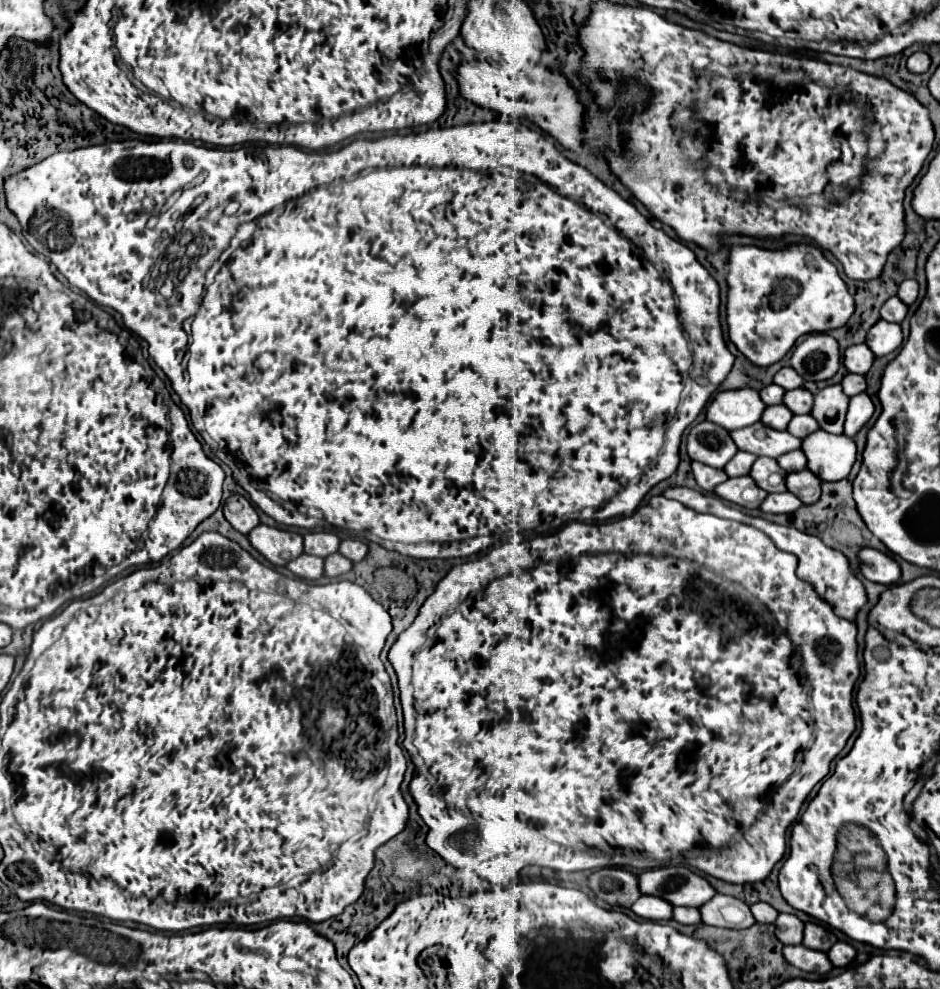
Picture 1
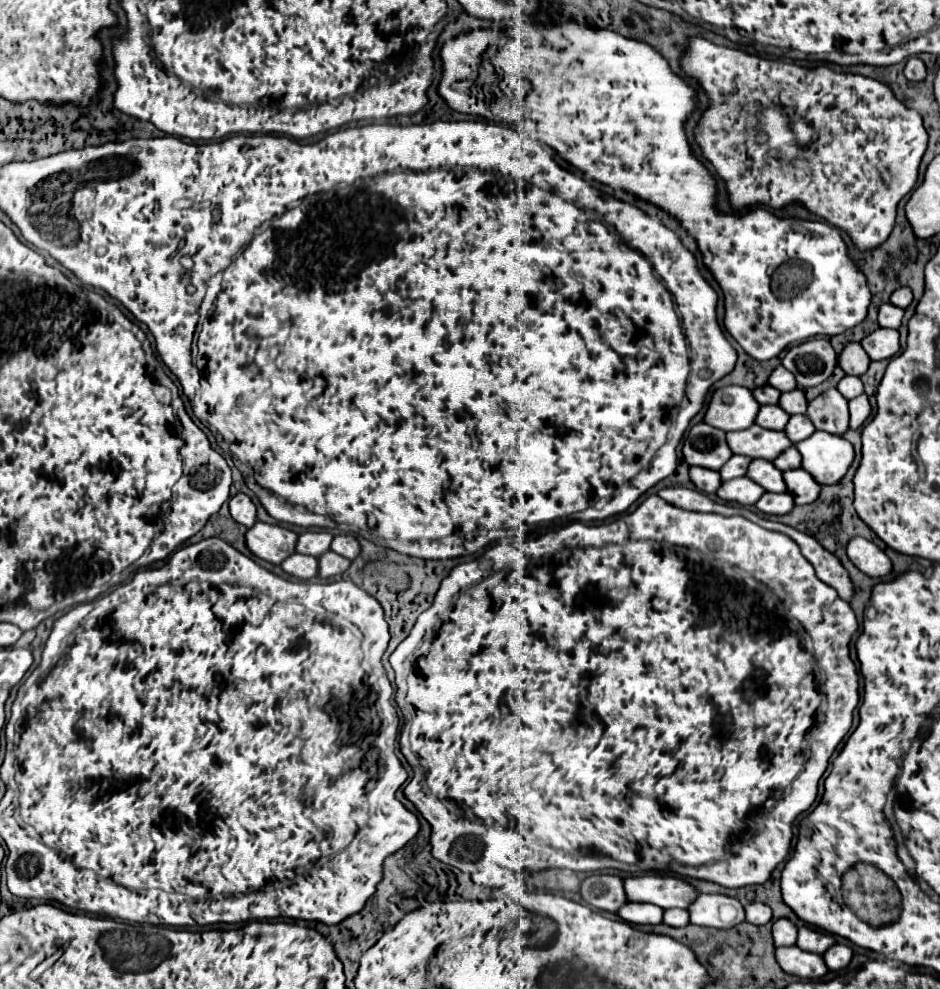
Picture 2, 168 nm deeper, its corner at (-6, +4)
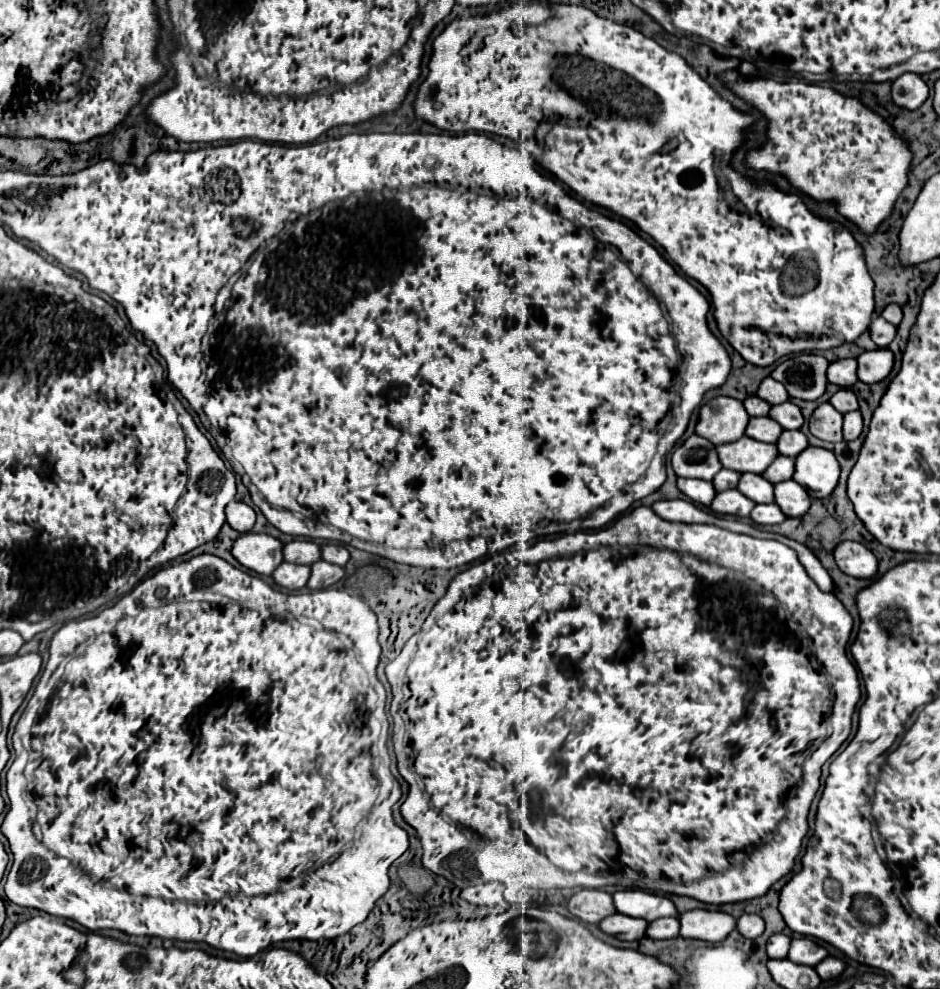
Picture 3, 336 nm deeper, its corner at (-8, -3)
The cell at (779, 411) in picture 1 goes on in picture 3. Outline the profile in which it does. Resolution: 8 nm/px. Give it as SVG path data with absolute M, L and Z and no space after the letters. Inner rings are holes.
M765 416L765 418L751 418L749 426L745 430L745 434L749 438L761 440L761 442L777 442L781 432L783 432L783 428L769 416Z

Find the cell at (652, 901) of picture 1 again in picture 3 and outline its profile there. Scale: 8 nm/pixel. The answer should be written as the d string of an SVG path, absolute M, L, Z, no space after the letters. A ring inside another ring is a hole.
M617 912L617 914L611 914L609 918L605 918L599 926L601 926L603 932L631 942L631 940L643 938L649 924L641 918L631 918L631 916L625 916L625 914Z

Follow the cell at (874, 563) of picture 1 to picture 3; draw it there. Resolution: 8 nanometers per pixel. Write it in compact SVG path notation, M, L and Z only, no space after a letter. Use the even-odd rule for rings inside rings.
M841 542L833 554L835 554L837 566L853 578L867 580L877 574L877 568L879 568L877 558L873 556L871 550L867 550L859 542Z

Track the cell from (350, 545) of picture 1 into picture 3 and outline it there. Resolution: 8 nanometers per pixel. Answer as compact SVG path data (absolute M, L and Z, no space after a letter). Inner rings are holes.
M323 544L321 546L321 558L331 562L331 564L337 564L337 566L347 566L351 554L341 544Z

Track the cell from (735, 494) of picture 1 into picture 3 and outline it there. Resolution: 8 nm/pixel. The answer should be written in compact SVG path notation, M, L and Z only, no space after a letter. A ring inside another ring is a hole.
M725 490L715 496L711 502L711 510L717 514L731 514L731 516L749 516L755 508L755 502L741 494L739 490Z

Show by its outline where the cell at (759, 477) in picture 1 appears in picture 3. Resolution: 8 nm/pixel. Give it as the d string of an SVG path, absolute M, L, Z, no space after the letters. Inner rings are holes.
M751 472L743 474L737 490L741 490L743 494L749 494L749 498L753 498L753 502L757 502L757 504L775 502L775 496L773 496L775 486L771 482L767 482L761 474L751 474Z

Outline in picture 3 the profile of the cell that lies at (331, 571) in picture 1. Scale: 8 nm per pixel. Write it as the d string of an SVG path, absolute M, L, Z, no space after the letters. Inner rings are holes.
M319 560L311 566L311 578L307 582L307 588L317 590L317 588L329 588L337 584L345 576L345 568L337 564L329 564L325 560Z

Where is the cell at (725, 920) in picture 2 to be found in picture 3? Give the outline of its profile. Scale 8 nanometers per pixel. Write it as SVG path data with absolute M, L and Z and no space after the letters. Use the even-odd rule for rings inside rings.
M689 910L679 916L681 922L681 936L683 938L697 938L705 942L721 942L737 928L737 920L721 910Z

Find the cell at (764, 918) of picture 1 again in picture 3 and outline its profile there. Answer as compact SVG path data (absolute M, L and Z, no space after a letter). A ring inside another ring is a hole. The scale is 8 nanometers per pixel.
M743 914L739 920L737 920L737 930L745 936L745 938L757 938L763 934L765 930L765 922L761 916L757 914Z

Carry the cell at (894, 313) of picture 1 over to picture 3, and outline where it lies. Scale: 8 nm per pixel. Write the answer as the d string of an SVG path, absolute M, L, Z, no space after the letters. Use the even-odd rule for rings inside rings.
M883 316L871 322L871 338L879 348L887 348L895 338L895 334L897 334L897 328L891 322L887 322Z

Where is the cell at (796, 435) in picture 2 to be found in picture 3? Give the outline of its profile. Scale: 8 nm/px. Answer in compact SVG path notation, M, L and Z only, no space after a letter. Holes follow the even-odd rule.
M785 430L785 432L781 434L781 438L777 440L779 454L791 456L791 458L795 458L797 454L801 454L807 446L809 446L807 436L805 436L801 430Z

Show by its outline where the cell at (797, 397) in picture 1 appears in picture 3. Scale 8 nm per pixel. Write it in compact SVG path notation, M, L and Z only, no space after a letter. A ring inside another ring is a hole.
M785 402L785 404L773 406L769 416L773 420L777 420L783 426L783 430L793 430L793 428L801 428L803 426L801 410L793 402Z

